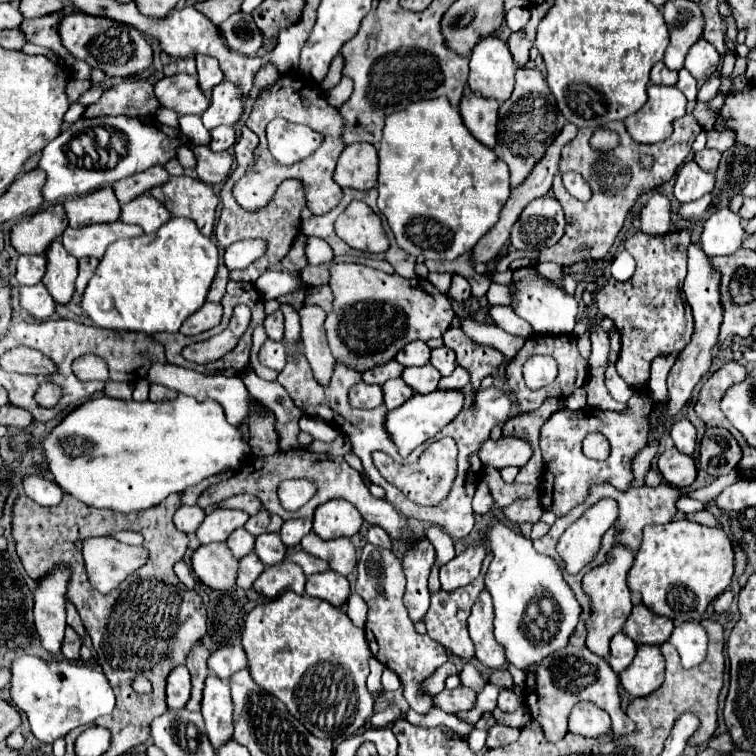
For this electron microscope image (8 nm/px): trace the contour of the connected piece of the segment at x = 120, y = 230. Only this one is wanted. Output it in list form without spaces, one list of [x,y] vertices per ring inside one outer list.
[[[120,220],[112,222],[112,224],[92,224],[92,226],[84,226],[84,228],[68,226],[66,232],[62,234],[62,244],[76,258],[94,256],[100,260],[112,242],[116,242],[120,238],[134,238],[140,234],[144,234],[144,230],[140,226],[124,224]]]

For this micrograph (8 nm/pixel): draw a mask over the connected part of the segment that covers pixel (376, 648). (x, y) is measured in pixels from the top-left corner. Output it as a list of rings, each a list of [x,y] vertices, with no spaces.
[[[366,544],[362,548],[362,554],[358,560],[356,592],[368,604],[368,620],[364,626],[366,640],[368,640],[372,656],[400,676],[400,682],[404,688],[404,698],[410,704],[410,708],[420,714],[426,714],[432,708],[432,696],[424,694],[420,690],[420,684],[426,676],[430,676],[440,664],[444,664],[448,660],[448,654],[442,648],[442,644],[438,644],[430,636],[418,634],[414,630],[414,622],[408,618],[406,606],[402,604],[406,580],[398,566],[398,558],[394,554],[390,554],[390,556],[392,558],[388,558],[388,554],[384,554],[384,552],[378,552],[376,546]]]

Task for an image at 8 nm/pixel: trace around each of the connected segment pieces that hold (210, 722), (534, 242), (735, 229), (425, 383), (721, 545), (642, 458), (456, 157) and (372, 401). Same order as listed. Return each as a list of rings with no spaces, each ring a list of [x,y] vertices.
[[[210,674],[206,678],[202,716],[206,722],[206,732],[214,748],[222,746],[232,736],[232,698],[228,682]]]
[[[542,196],[532,200],[520,214],[512,228],[510,242],[518,250],[536,252],[544,246],[556,244],[566,228],[568,220],[564,216],[562,204],[552,196]]]
[[[720,208],[706,220],[700,246],[710,258],[732,254],[740,248],[742,236],[744,228],[740,216],[730,208]]]
[[[412,366],[412,368],[404,368],[402,376],[400,376],[408,386],[414,388],[414,392],[420,394],[428,394],[432,390],[438,388],[438,380],[440,380],[440,372],[432,366]]]
[[[686,518],[672,520],[668,524],[654,524],[644,528],[642,546],[634,556],[634,564],[628,572],[628,586],[632,592],[638,592],[642,602],[656,614],[672,618],[676,624],[702,620],[702,614],[720,596],[732,582],[734,574],[734,552],[728,534],[722,528],[708,528]]]
[[[652,442],[642,452],[636,454],[636,458],[632,462],[632,470],[634,470],[634,482],[632,482],[632,486],[642,486],[644,484],[644,476],[646,476],[648,468],[650,468],[650,462],[652,462],[652,458],[654,458],[656,452],[658,452],[658,442]]]
[[[444,96],[412,102],[388,116],[378,148],[378,208],[386,216],[396,242],[412,256],[454,260],[472,250],[474,244],[498,222],[498,214],[510,196],[508,166],[492,148],[478,142],[464,126],[458,110]]]
[[[358,382],[350,388],[350,404],[354,408],[376,408],[382,404],[382,388]]]

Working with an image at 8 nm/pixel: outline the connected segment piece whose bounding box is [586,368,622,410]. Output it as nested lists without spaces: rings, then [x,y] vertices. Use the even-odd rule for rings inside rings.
[[[592,368],[590,378],[586,382],[588,392],[588,406],[600,408],[600,410],[620,410],[622,406],[614,402],[604,386],[604,368]]]

